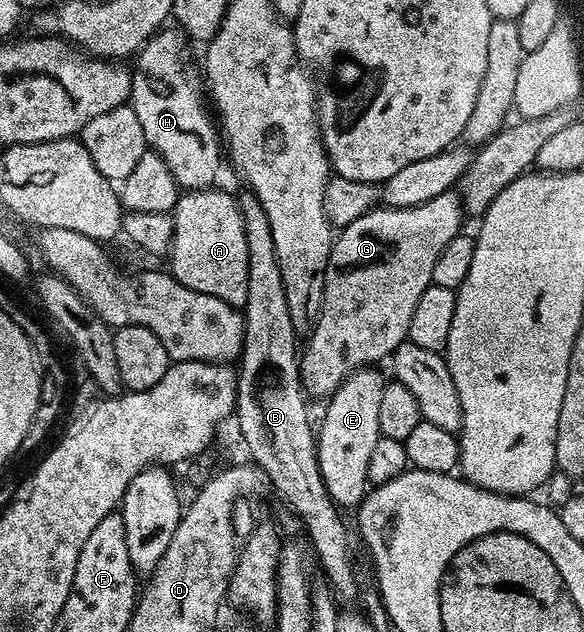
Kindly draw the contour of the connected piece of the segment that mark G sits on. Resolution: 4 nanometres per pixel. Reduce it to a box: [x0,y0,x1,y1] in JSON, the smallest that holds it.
[299,190,465,400]

